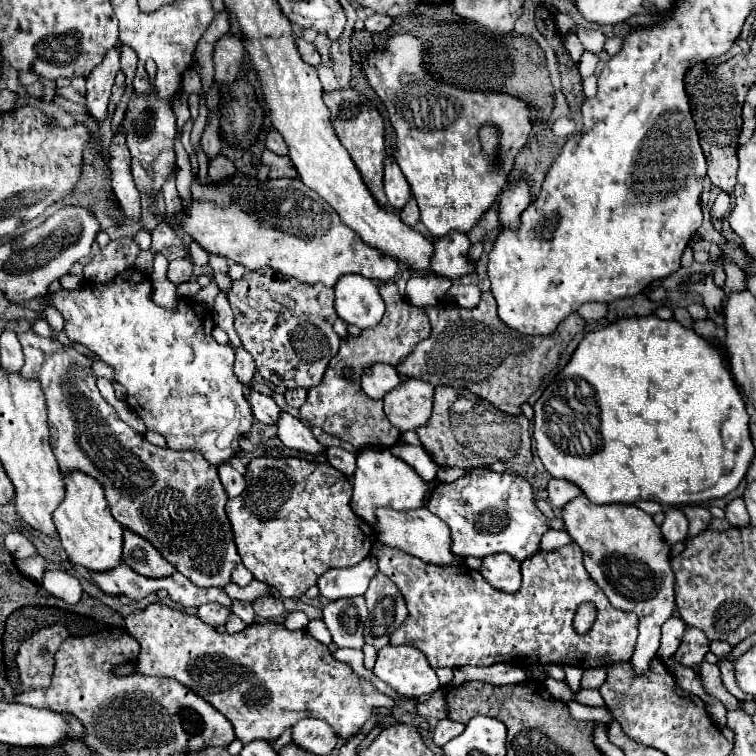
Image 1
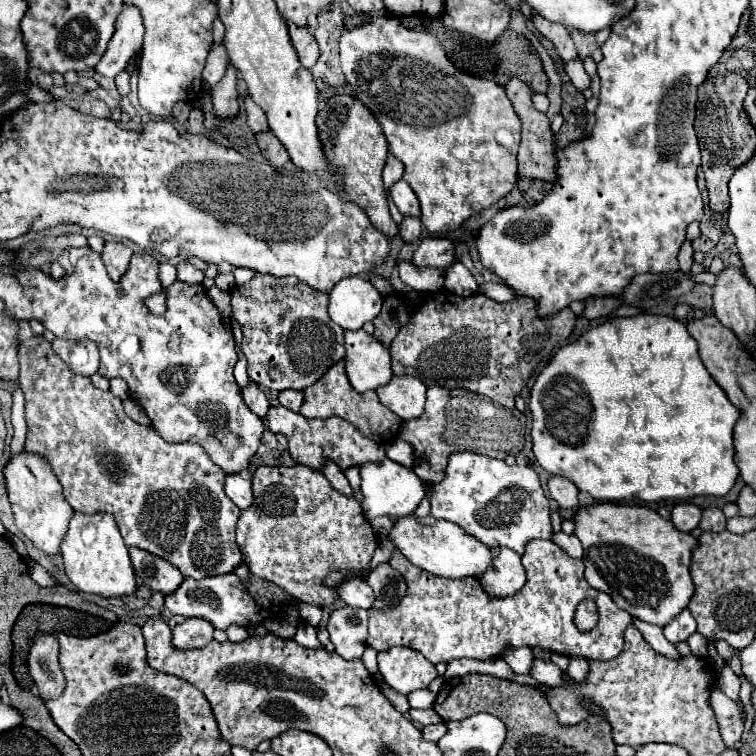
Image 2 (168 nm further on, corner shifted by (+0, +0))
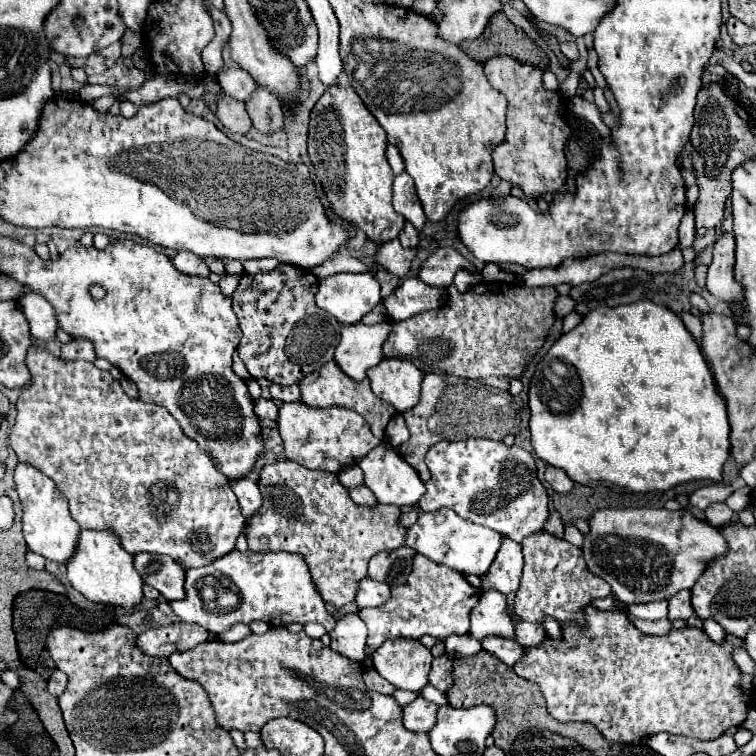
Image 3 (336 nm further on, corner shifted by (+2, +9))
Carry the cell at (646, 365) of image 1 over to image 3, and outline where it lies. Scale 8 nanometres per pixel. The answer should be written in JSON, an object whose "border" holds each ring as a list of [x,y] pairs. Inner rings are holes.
{"border":[[[647,299],[621,307],[597,307],[597,311],[589,311],[589,315],[585,315],[583,321],[573,331],[563,333],[537,365],[537,371],[529,387],[529,409],[531,409],[531,421],[529,421],[531,445],[537,457],[553,467],[563,469],[571,481],[581,485],[591,485],[591,487],[605,485],[618,491],[620,489],[629,493],[649,493],[649,491],[665,491],[687,481],[699,481],[699,479],[721,481],[721,469],[729,457],[727,405],[725,399],[715,389],[713,375],[709,371],[709,365],[705,363],[705,357],[701,355],[699,345],[695,343],[693,335],[685,329],[677,313]]]}

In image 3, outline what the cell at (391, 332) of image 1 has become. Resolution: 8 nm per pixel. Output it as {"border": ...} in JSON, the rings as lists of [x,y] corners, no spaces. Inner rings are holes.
{"border":[[[333,361],[325,363],[325,367],[321,367],[319,371],[307,375],[305,379],[301,379],[299,387],[301,387],[301,401],[305,405],[309,405],[309,407],[333,407],[333,405],[341,405],[341,407],[355,409],[359,415],[363,415],[363,419],[369,423],[373,435],[379,437],[379,439],[385,437],[385,427],[387,427],[389,419],[395,415],[395,409],[393,409],[391,403],[381,401],[381,399],[377,399],[373,395],[367,379],[365,381],[353,381],[353,379],[349,379],[337,367],[337,363],[333,363]]]}

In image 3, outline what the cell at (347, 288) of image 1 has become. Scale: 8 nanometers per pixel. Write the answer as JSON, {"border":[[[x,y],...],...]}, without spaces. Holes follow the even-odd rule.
{"border":[[[369,271],[337,273],[319,283],[315,303],[341,325],[353,325],[381,303],[379,283]]]}

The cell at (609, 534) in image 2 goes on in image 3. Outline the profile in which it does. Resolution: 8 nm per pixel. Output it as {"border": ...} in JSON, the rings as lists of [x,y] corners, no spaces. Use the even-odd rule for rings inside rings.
{"border":[[[609,509],[595,511],[593,521],[589,521],[591,533],[585,537],[581,547],[587,567],[607,579],[615,597],[627,605],[631,603],[649,603],[671,599],[681,589],[691,589],[707,565],[729,553],[727,541],[721,531],[707,521],[693,517],[687,509],[669,511],[669,509]]]}

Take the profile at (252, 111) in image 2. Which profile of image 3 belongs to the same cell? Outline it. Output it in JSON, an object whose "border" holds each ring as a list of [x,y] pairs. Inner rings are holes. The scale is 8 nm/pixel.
{"border":[[[241,67],[219,71],[217,81],[219,81],[223,93],[231,95],[233,99],[241,99],[241,101],[245,101],[249,97],[249,91],[253,91],[253,87],[255,87],[251,75],[247,71],[243,71]]]}

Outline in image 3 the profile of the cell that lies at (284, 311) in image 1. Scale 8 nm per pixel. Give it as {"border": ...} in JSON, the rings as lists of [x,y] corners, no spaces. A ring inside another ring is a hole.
{"border":[[[279,265],[271,273],[243,275],[233,293],[233,309],[243,331],[237,353],[255,379],[295,385],[333,359],[341,325],[315,305],[317,277],[297,265]]]}

